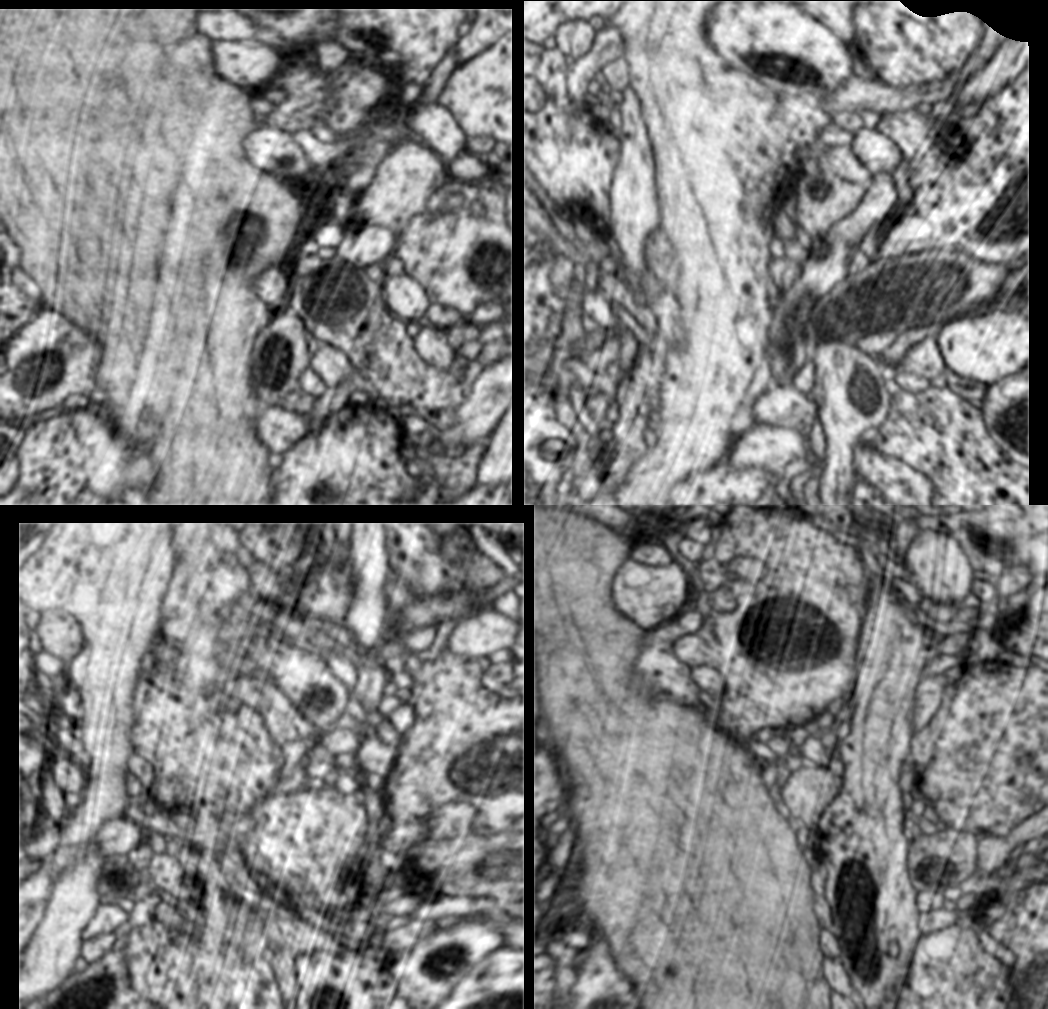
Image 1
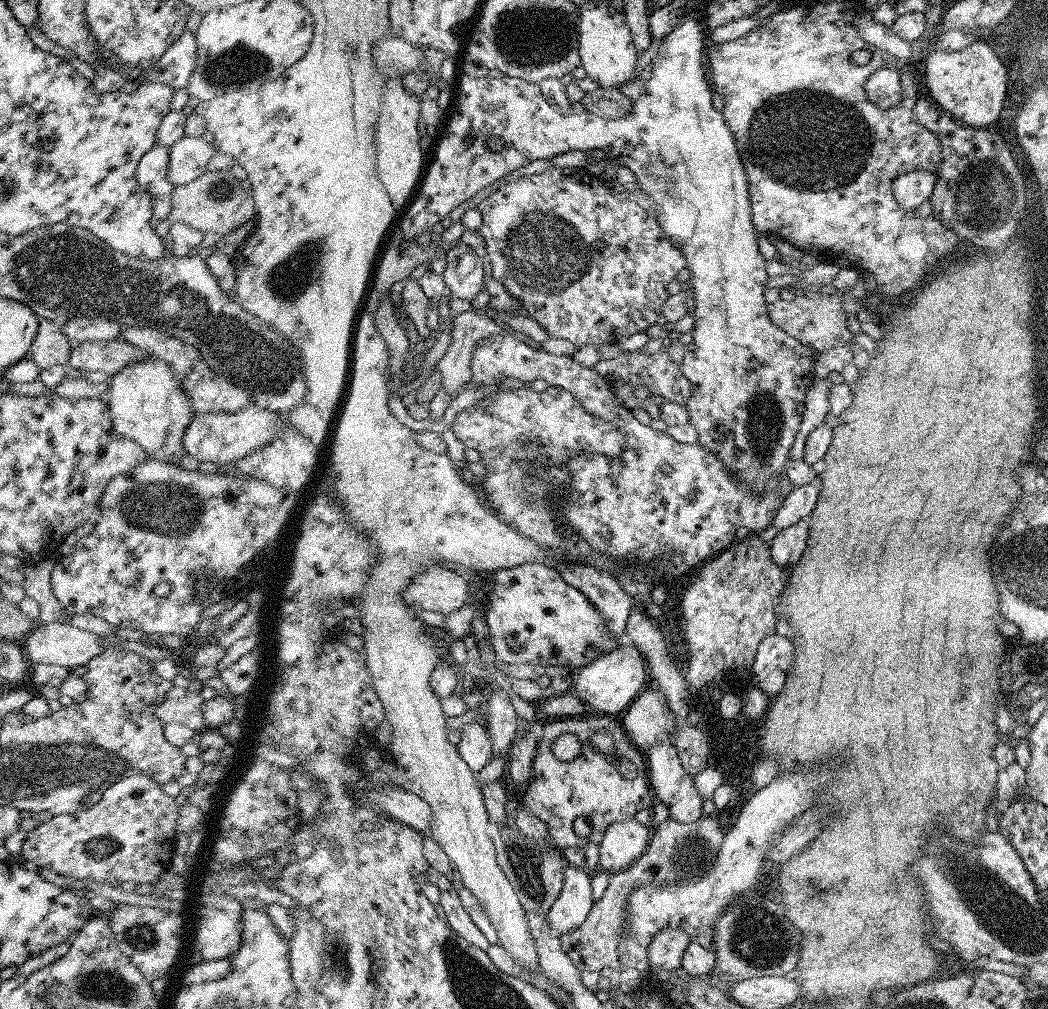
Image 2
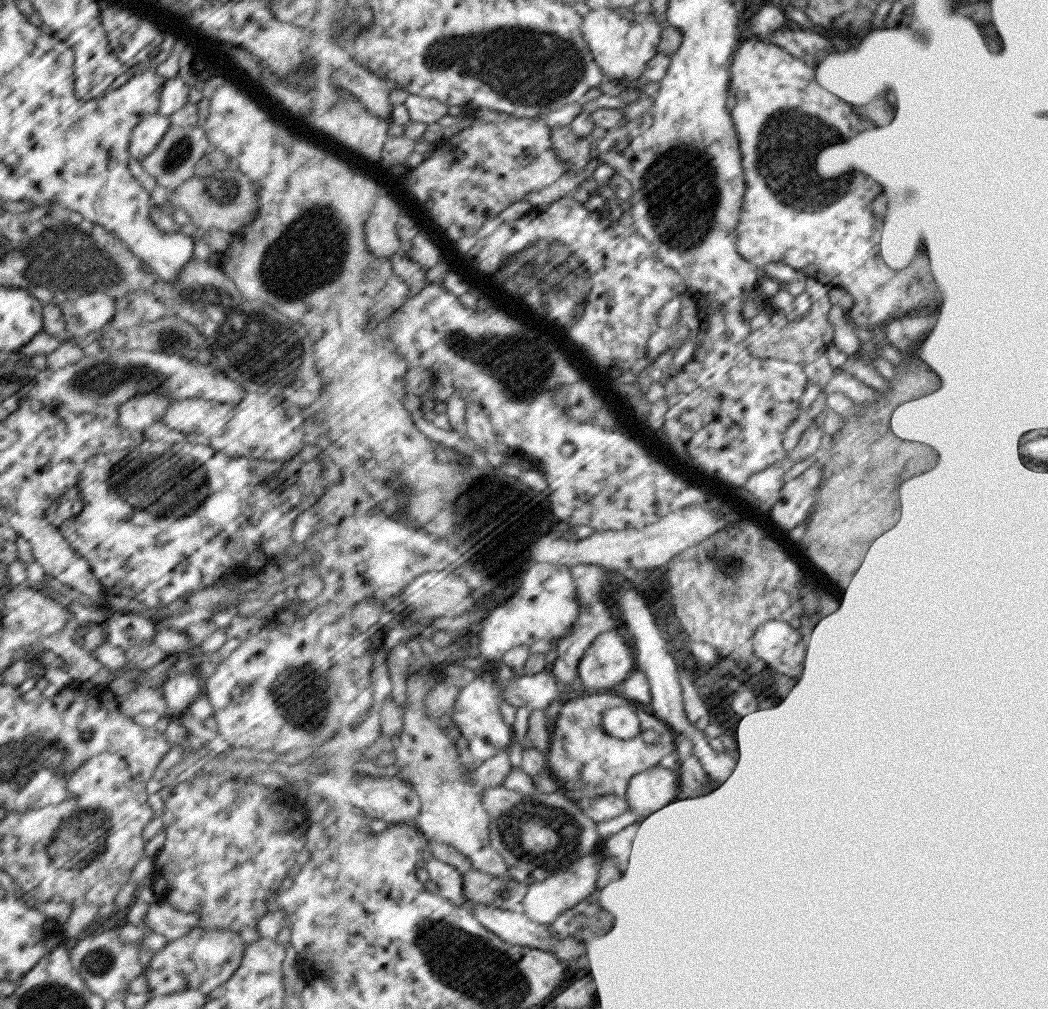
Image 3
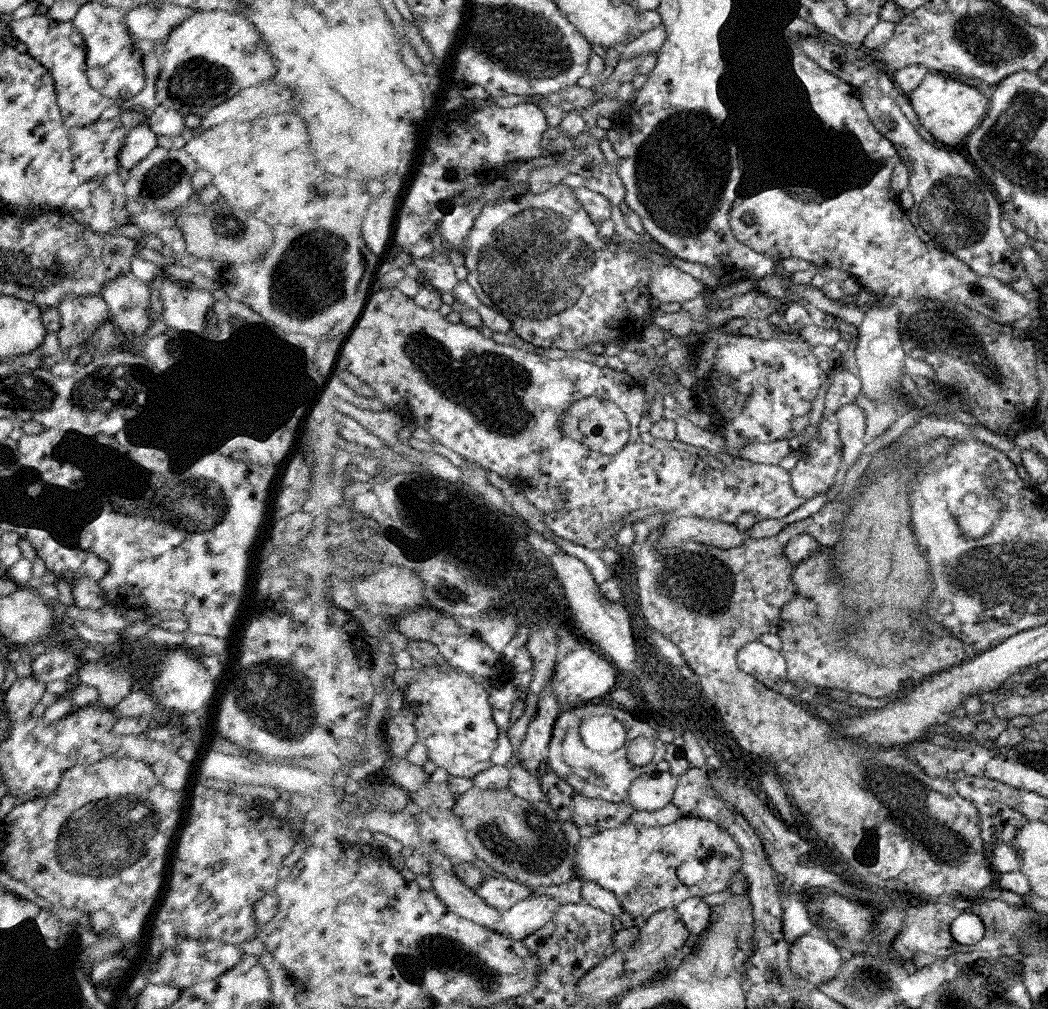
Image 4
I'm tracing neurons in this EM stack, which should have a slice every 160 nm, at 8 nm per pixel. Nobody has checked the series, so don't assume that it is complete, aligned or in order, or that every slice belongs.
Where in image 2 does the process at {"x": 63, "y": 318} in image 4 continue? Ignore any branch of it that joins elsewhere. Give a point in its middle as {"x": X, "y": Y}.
{"x": 77, "y": 330}

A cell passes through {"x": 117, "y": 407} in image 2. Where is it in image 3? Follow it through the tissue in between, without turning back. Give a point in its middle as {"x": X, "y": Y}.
{"x": 143, "y": 410}

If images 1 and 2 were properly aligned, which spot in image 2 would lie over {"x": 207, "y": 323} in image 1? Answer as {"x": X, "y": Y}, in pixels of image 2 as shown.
{"x": 838, "y": 880}

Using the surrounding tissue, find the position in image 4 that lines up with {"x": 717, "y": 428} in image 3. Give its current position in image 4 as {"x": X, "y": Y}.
{"x": 727, "y": 404}

